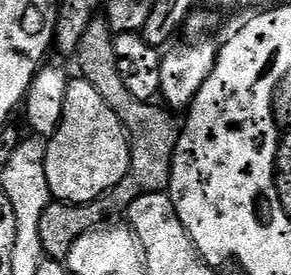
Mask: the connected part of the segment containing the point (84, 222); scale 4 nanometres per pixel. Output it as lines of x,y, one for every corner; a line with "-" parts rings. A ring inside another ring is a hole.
105,16
95,17
92,23
88,23
88,31
84,31
84,39
80,39
76,60
78,69
82,72
79,73
81,80
96,87
96,92
104,98
104,103
108,103
108,107
112,107
112,111
116,111
120,123
126,129
126,136
130,138
130,169
124,175
124,179
120,179
120,183
116,183
116,187
112,187
102,197
86,205
58,203
46,209
44,215
40,215
40,243
43,254
50,259
65,258
72,243
76,243
80,235
113,222
118,219
113,217
118,217
121,213
123,216
130,205
136,203
136,199
140,199
140,195
165,193
170,188
172,163
180,132
179,118
177,121
174,118
177,116
161,104
136,99
136,95
131,95
128,87
124,87
124,79
120,79
120,70
116,67
115,36

